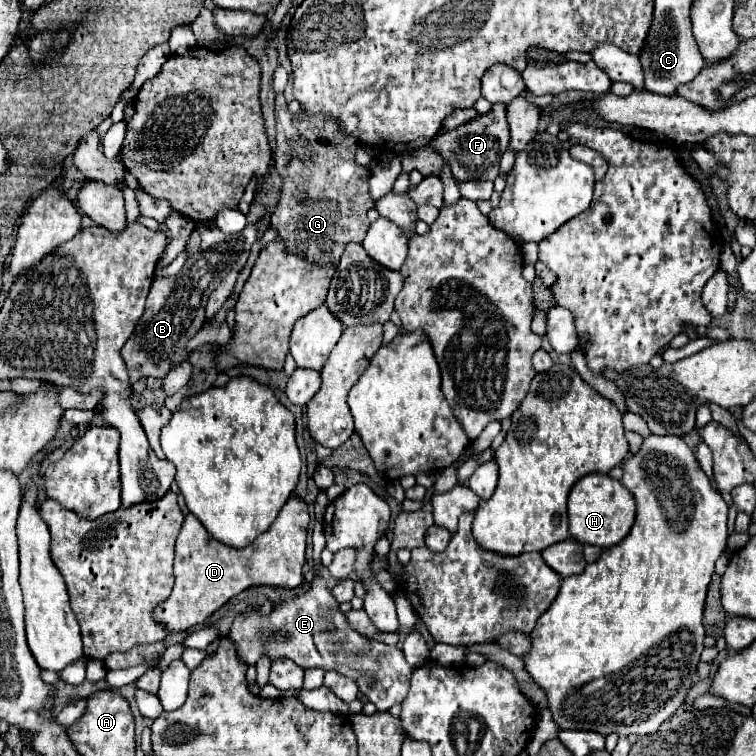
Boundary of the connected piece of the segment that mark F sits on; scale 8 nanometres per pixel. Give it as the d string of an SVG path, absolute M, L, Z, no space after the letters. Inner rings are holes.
M494 104L488 114L478 116L454 130L442 130L434 142L430 142L430 148L440 154L452 170L452 176L460 182L466 180L494 180L498 176L500 158L508 148L508 122L506 122L506 106Z

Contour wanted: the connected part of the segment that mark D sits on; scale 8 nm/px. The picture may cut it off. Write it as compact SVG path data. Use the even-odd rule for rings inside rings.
M292 496L280 510L274 524L260 534L248 548L230 548L214 540L200 524L194 514L188 514L176 540L176 562L174 562L174 590L172 594L154 608L154 622L162 624L166 632L184 632L192 626L202 624L212 612L226 604L232 596L240 594L250 586L270 584L280 588L294 588L302 584L304 550L308 536L308 506Z

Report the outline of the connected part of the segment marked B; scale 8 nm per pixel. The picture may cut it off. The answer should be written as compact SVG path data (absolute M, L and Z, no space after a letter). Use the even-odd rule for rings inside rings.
M264 218L258 224L248 224L238 234L224 234L218 230L214 222L200 224L198 228L202 236L200 250L186 260L184 268L176 276L154 278L142 322L138 322L132 338L122 348L122 358L126 362L132 384L142 376L164 378L170 368L178 366L178 362L184 356L186 342L200 330L204 322L208 294L218 286L218 282L228 272L232 270L240 272L244 268L250 254L250 246L258 236L262 236L268 230L268 226L270 218Z

